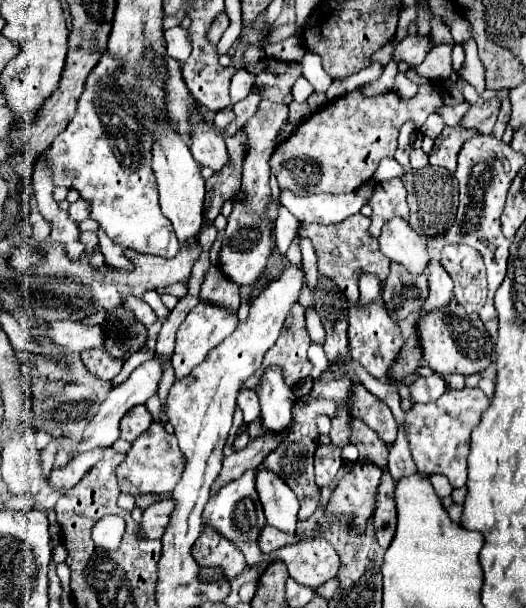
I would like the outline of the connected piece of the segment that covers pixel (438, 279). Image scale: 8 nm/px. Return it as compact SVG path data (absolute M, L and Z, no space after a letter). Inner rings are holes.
M430 262L428 266L428 282L430 282L430 296L424 304L426 310L432 308L448 308L452 304L454 292L452 292L452 278L446 274L442 264Z

